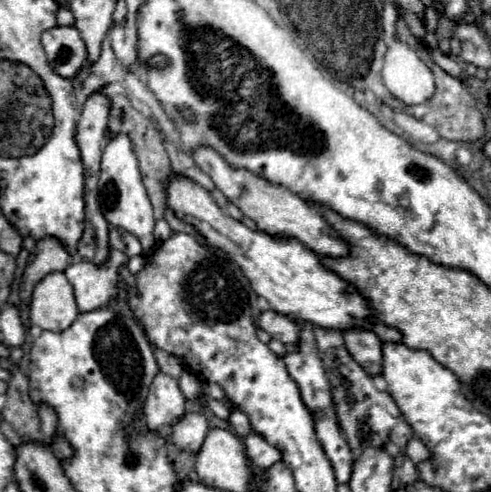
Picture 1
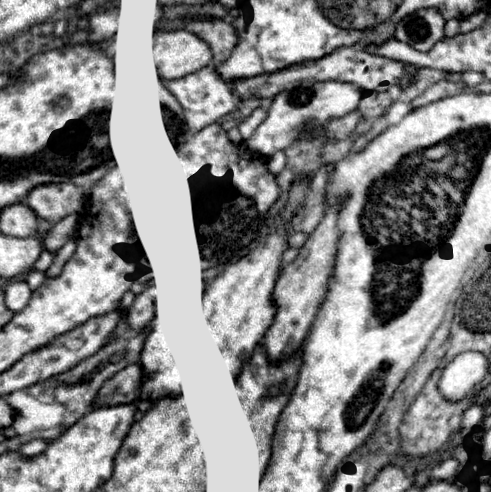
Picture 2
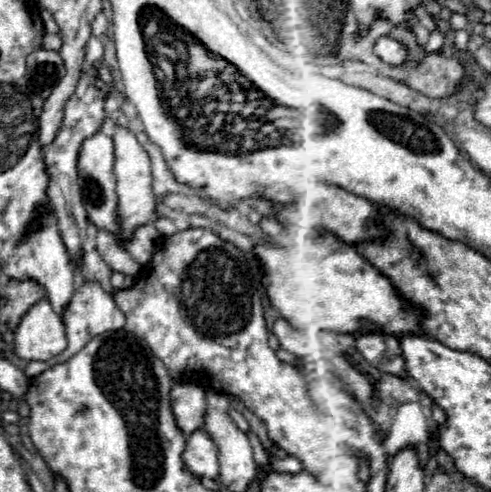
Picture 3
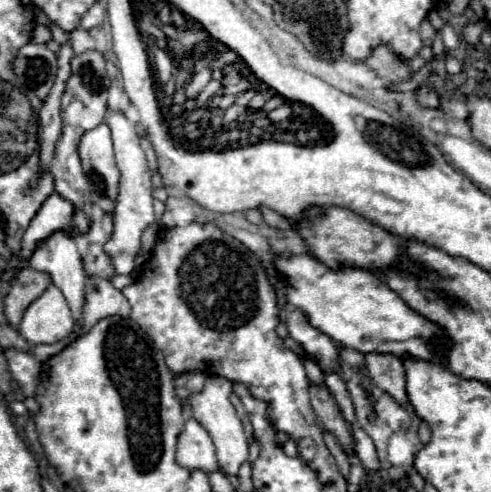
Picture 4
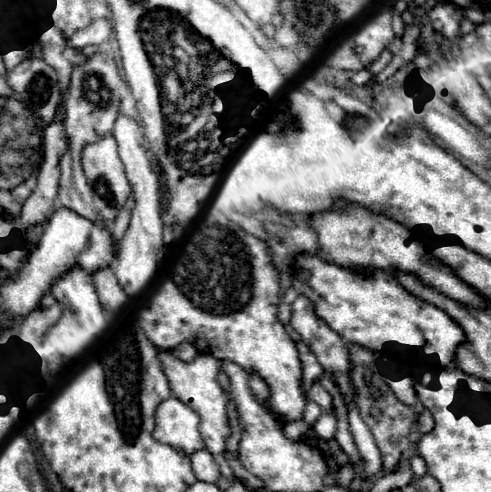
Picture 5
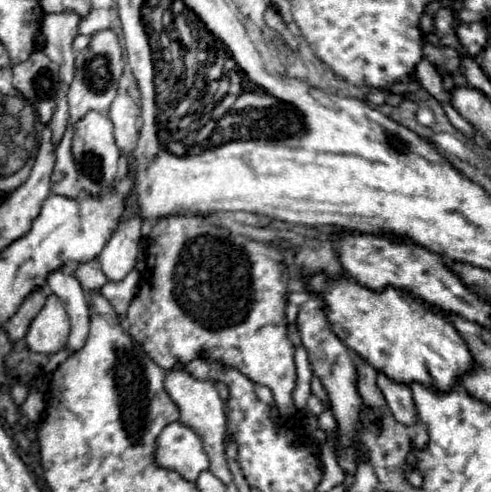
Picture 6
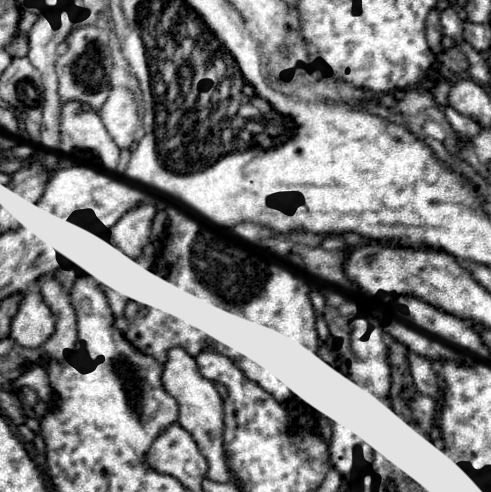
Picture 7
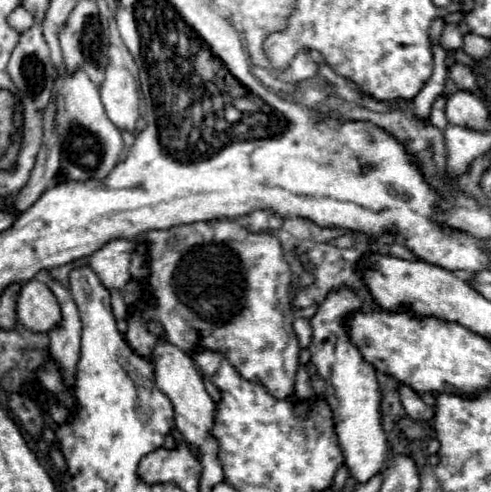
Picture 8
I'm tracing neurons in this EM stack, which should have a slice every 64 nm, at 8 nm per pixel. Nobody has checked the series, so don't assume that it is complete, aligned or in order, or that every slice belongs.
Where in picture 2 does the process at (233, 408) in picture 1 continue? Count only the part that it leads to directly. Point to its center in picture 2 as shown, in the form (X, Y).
(35, 279)

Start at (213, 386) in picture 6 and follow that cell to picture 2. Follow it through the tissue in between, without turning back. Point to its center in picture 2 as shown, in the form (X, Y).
(2, 257)

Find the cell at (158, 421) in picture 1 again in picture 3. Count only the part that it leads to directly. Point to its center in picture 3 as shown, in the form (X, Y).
(187, 398)

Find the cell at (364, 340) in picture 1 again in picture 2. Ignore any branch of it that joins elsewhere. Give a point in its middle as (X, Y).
(126, 386)

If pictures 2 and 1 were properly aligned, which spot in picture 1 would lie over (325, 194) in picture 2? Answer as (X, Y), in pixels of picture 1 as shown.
(202, 182)

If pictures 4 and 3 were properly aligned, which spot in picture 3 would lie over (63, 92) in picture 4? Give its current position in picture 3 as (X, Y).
(65, 97)

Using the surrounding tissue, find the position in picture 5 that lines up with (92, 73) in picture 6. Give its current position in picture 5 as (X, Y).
(90, 84)

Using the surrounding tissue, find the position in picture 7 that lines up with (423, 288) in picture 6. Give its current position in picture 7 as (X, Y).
(428, 287)

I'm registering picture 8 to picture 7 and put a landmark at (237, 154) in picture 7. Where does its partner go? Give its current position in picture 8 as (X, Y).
(241, 147)

